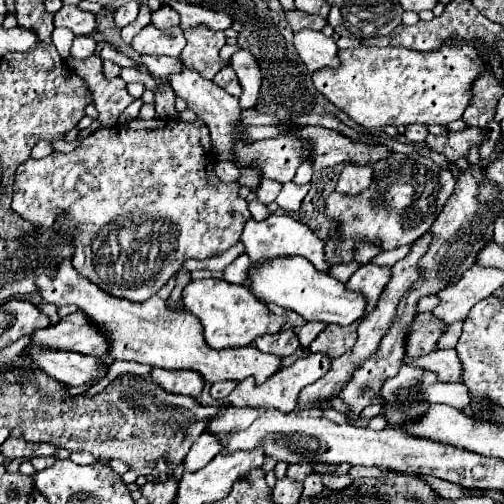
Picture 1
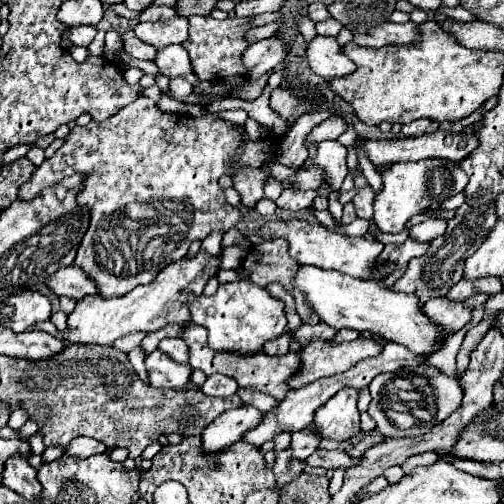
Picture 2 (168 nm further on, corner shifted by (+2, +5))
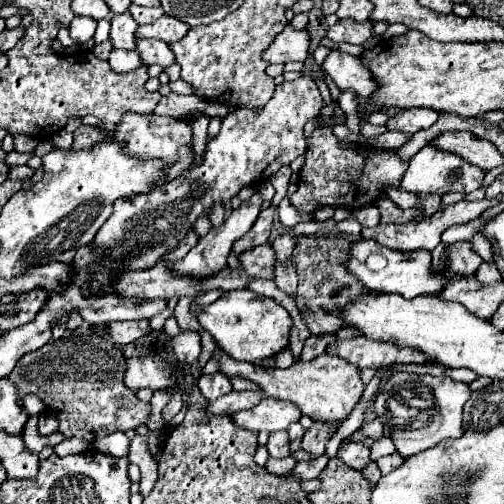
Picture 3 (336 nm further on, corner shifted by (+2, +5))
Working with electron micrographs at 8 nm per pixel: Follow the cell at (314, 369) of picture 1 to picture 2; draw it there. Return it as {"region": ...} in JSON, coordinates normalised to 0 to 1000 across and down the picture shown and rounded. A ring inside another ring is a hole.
{"region":[[[710,671],[702,679],[679,679],[679,683],[659,683],[655,675],[615,679],[595,698],[599,730],[575,754],[575,770],[587,774],[639,746],[687,738],[706,718],[750,706],[750,698],[758,698],[758,690],[762,690],[762,683],[734,675],[734,671]]]}

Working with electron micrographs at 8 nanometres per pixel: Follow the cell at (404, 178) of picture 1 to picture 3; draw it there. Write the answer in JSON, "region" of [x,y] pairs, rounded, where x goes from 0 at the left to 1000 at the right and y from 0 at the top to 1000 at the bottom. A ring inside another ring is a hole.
{"region":[[[841,290],[829,306],[821,306],[810,321],[810,337],[794,357],[794,377],[806,377],[813,385],[889,385],[889,381],[940,381],[952,373],[952,361],[960,353],[960,337],[948,329],[929,325],[905,306],[865,298],[857,290]]]}

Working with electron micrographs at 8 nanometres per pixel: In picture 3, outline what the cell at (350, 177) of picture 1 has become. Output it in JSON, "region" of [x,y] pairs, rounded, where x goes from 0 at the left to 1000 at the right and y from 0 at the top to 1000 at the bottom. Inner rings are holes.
{"region":[[[730,405],[726,413],[710,413],[702,417],[702,433],[718,444],[718,448],[746,448],[754,440],[754,421],[742,405]]]}

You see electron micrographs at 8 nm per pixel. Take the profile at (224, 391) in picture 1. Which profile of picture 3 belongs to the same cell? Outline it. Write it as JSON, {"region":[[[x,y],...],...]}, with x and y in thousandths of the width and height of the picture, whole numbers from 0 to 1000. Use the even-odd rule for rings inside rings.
{"region":[[[440,738],[401,742],[393,750],[393,770],[397,770],[397,778],[401,778],[401,786],[409,794],[425,794],[425,790],[433,790],[440,782],[460,778],[460,762],[456,762],[456,754]]]}

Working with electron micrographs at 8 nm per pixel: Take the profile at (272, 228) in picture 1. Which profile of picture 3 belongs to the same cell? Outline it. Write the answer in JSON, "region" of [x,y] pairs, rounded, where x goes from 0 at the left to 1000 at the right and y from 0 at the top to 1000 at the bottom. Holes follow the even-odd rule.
{"region":[[[702,476],[694,480],[694,500],[687,516],[687,536],[702,544],[726,571],[746,575],[746,579],[790,579],[806,591],[821,591],[833,583],[869,583],[885,560],[893,556],[897,540],[881,536],[877,544],[865,544],[853,524],[857,508],[845,496],[825,496],[825,500],[790,500],[754,488],[742,476]]]}

